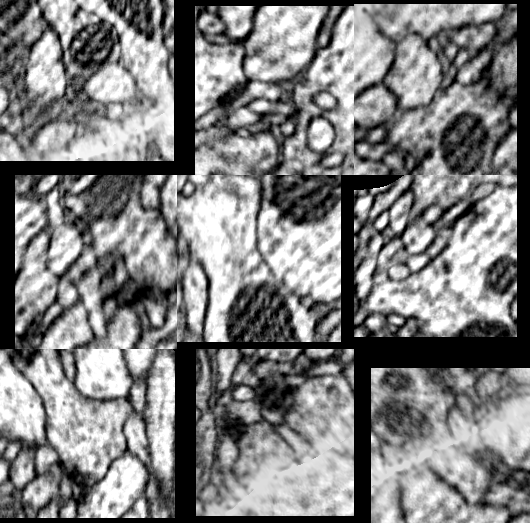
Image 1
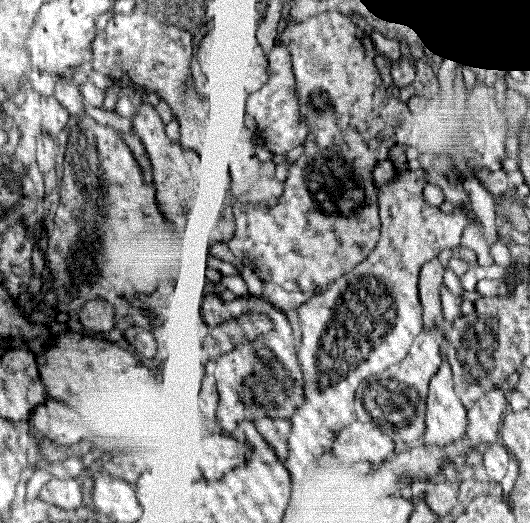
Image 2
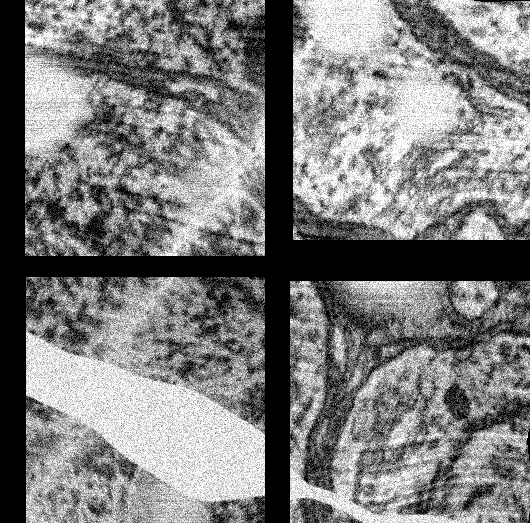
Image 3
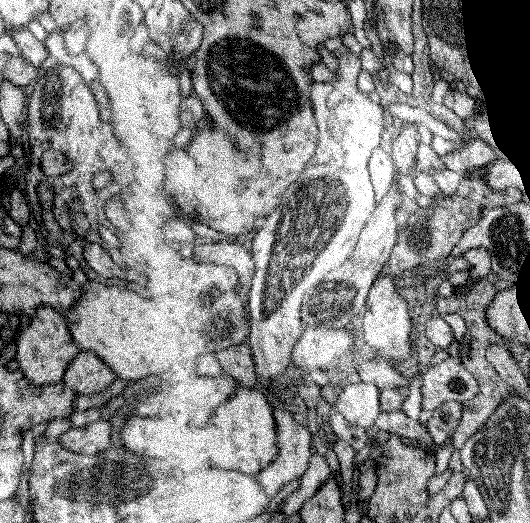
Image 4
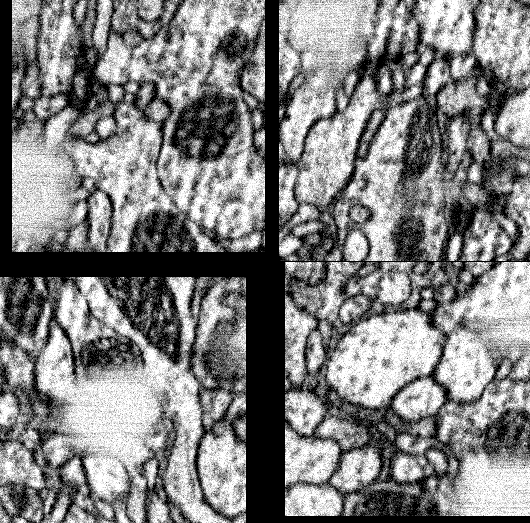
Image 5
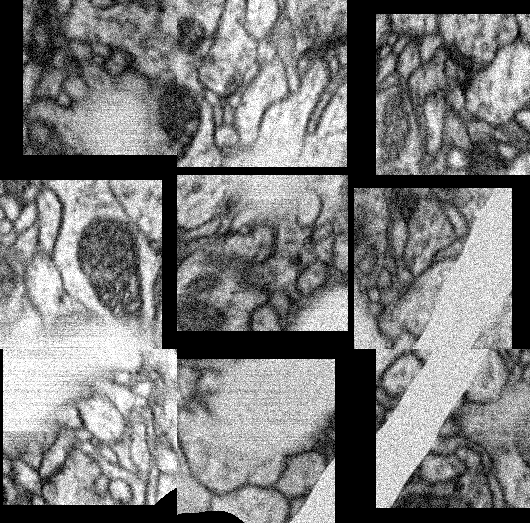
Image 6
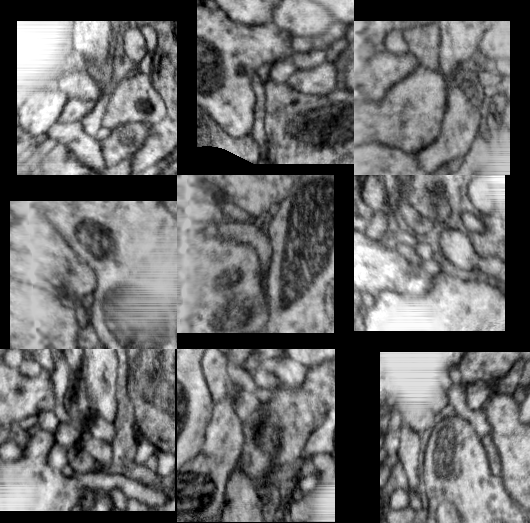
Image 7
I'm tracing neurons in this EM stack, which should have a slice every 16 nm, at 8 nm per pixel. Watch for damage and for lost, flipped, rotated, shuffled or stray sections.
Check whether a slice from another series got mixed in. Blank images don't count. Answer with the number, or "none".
3

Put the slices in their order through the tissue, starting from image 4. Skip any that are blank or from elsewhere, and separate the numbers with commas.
4, 7, 1, 6, 5, 2

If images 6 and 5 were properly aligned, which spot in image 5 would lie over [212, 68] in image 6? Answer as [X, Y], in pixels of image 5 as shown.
[254, 74]

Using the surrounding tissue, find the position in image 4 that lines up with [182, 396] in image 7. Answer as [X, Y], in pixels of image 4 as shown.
[343, 199]

